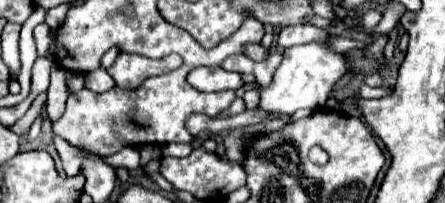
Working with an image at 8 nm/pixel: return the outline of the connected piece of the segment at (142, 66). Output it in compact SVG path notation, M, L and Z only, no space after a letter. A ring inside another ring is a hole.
M119 52L117 60L109 66L109 76L115 80L119 88L139 88L149 76L157 76L167 70L179 68L181 62L173 62L173 54L163 58L161 62L153 62L151 58L139 54Z

